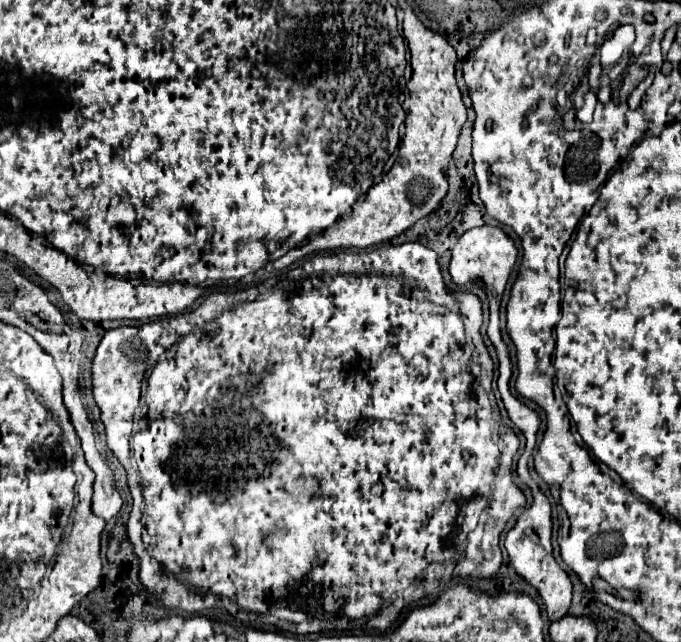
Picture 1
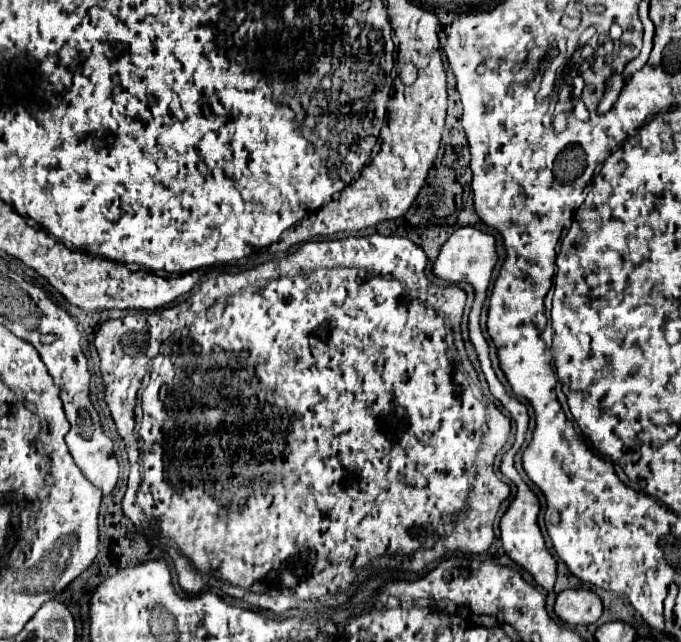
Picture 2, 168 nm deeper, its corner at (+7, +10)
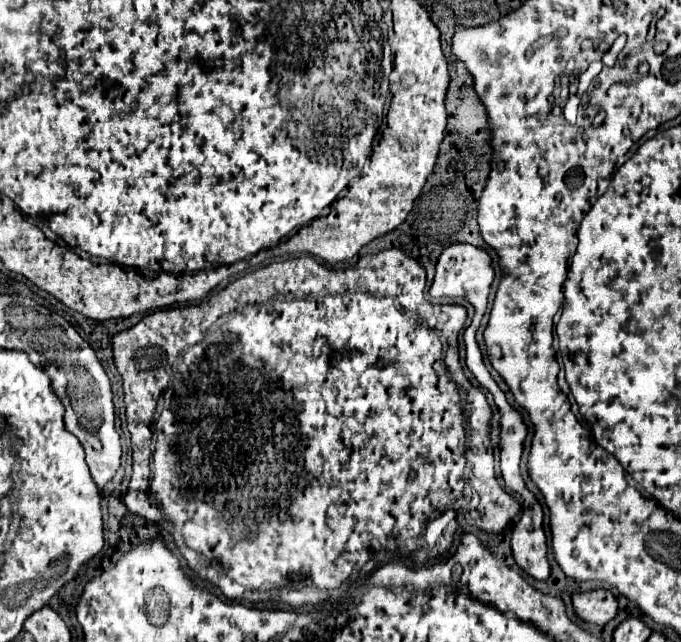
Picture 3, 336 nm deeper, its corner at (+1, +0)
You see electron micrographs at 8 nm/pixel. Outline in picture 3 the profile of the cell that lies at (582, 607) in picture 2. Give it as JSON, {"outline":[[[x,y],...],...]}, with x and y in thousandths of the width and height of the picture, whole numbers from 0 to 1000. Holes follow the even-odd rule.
{"outline":[[[871,919],[841,928],[841,953],[865,972],[888,975],[906,956],[906,931],[894,919]]]}

